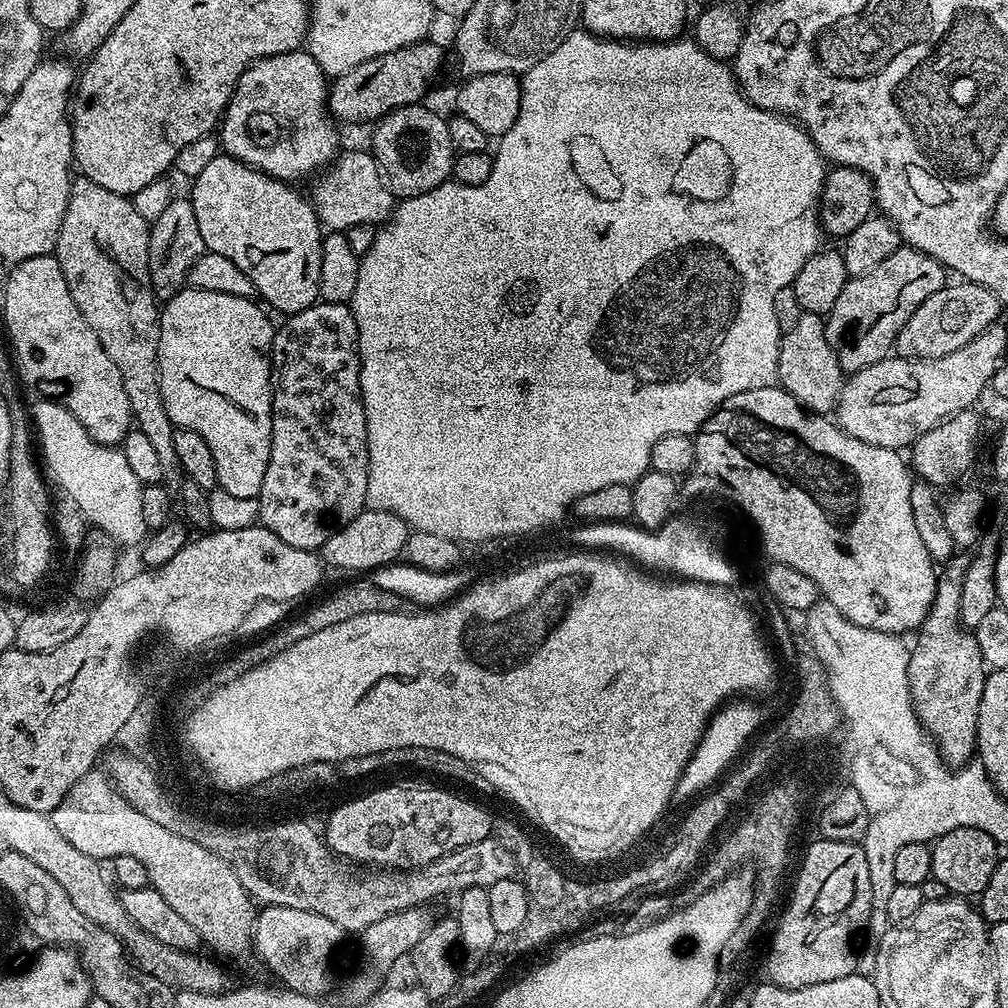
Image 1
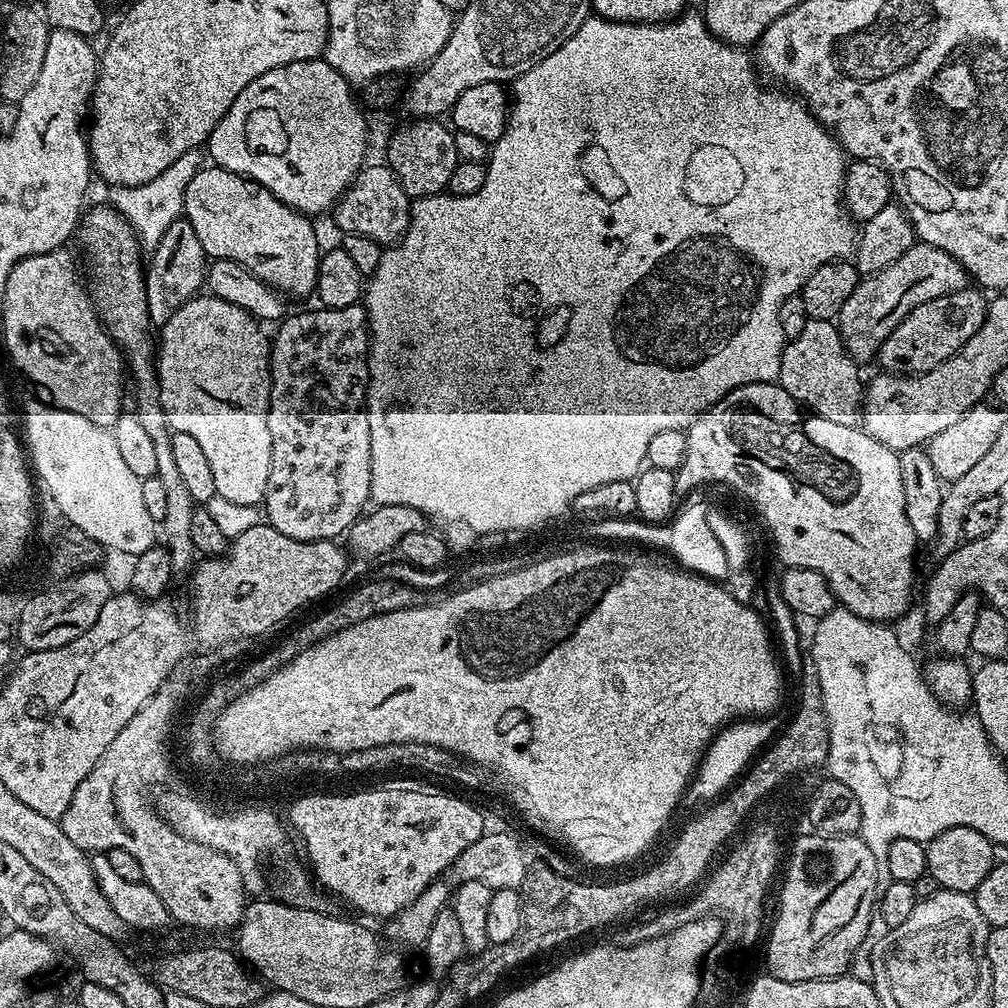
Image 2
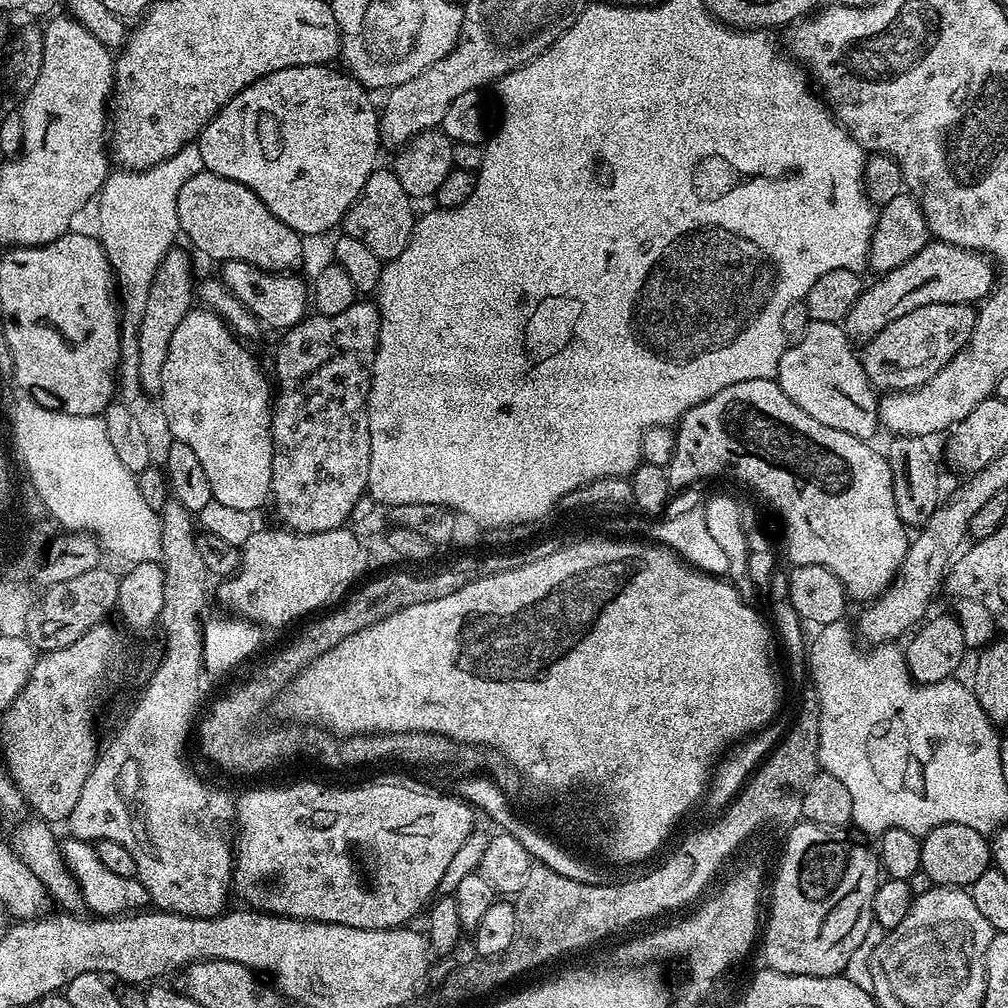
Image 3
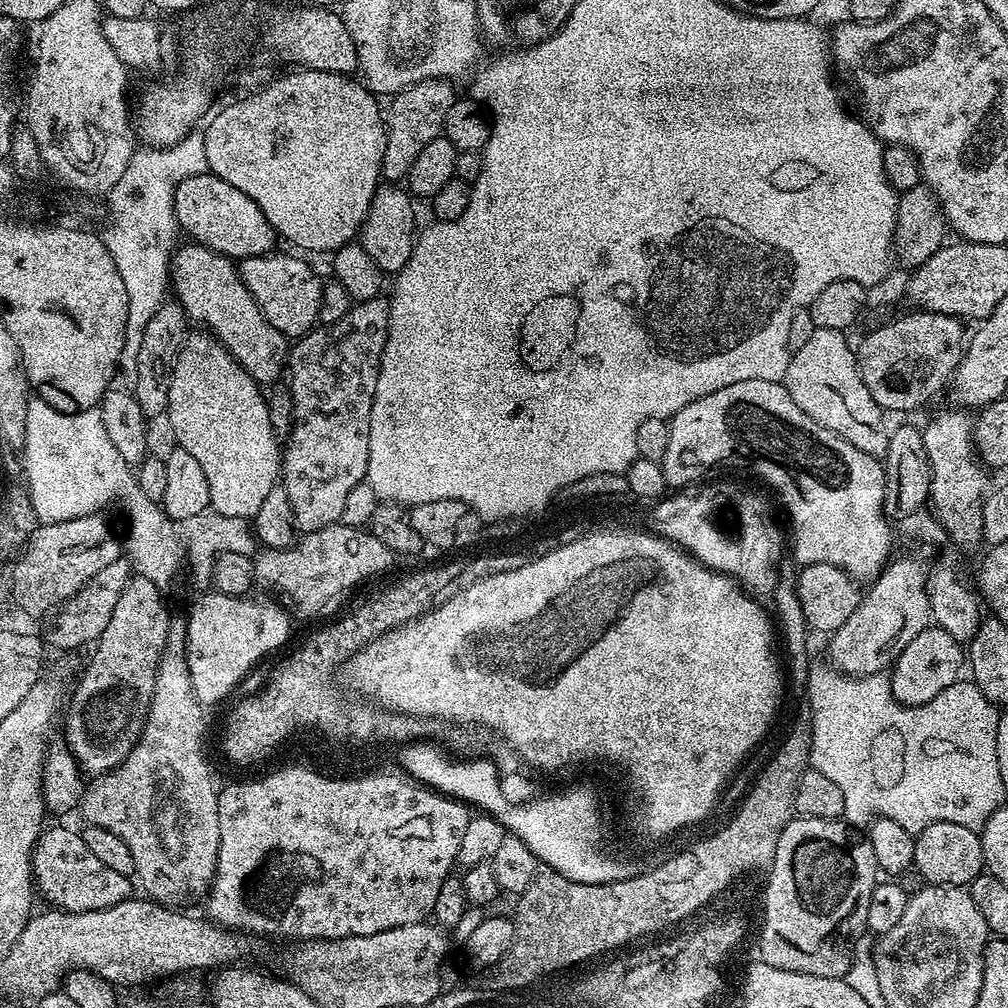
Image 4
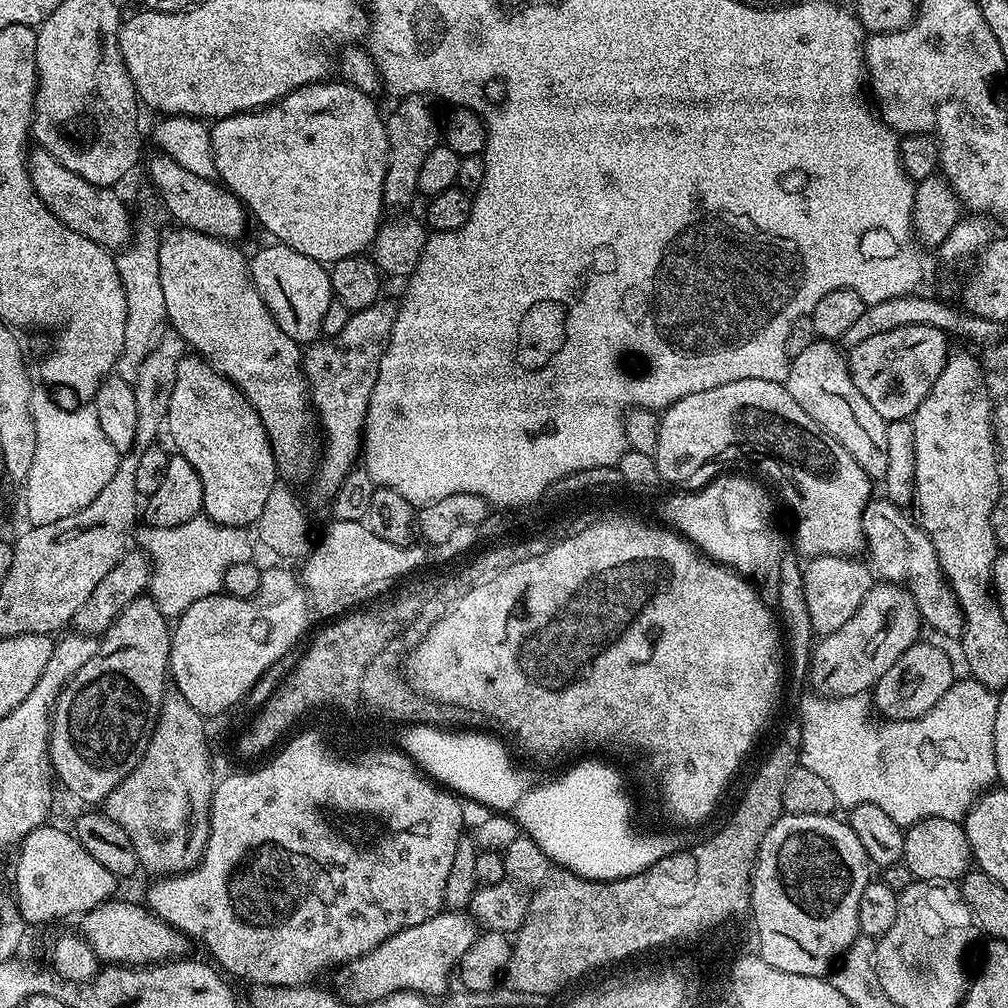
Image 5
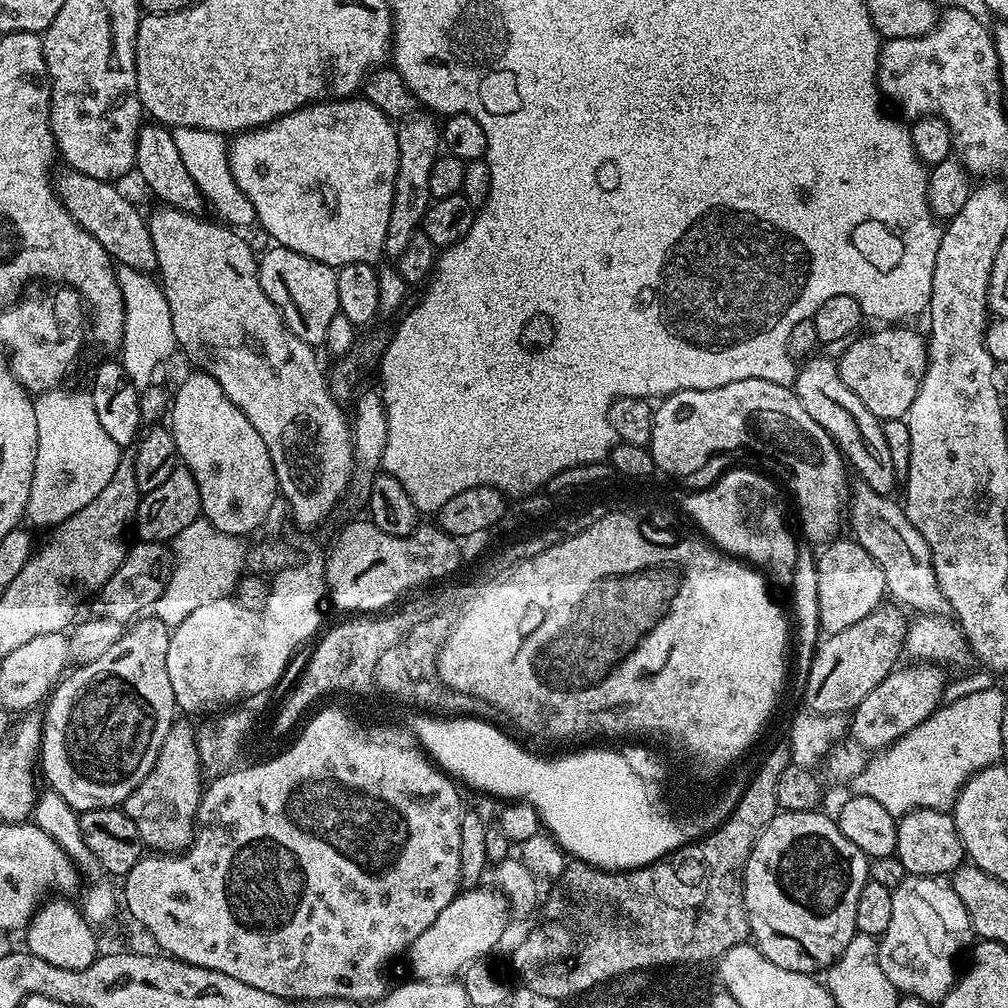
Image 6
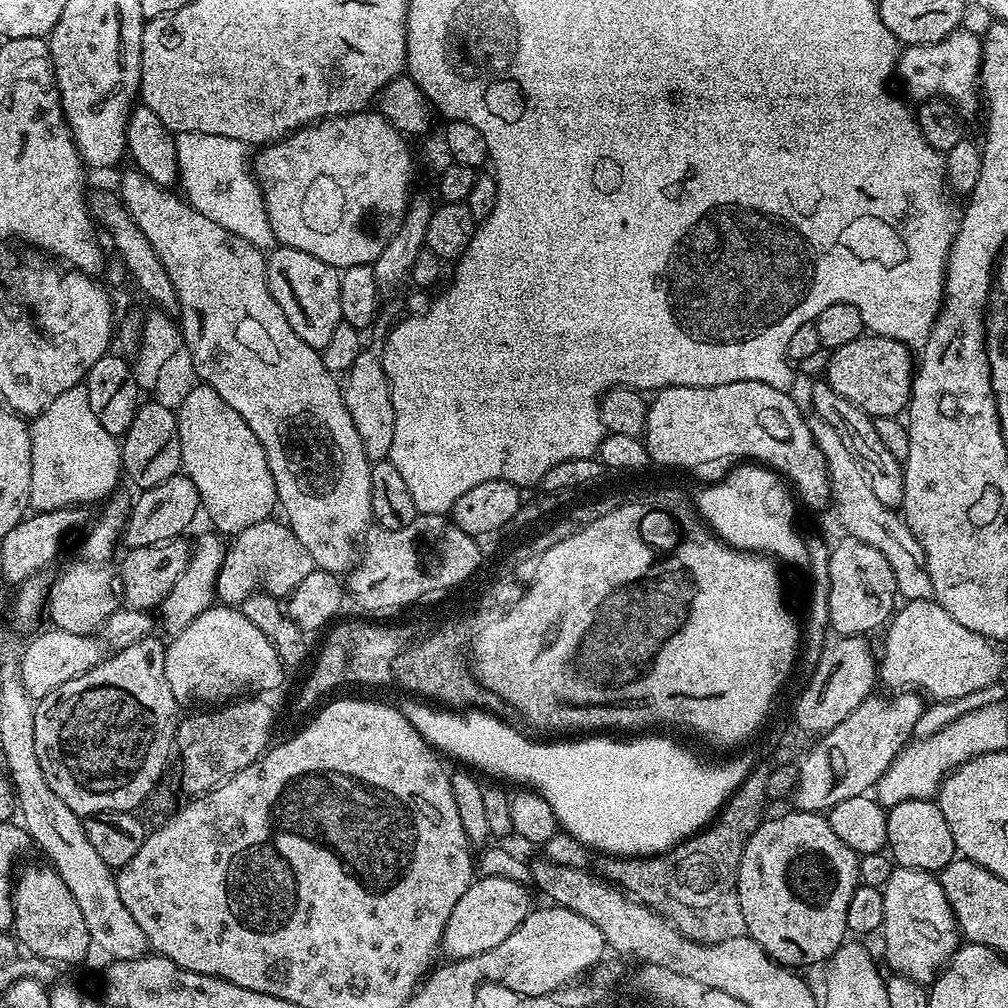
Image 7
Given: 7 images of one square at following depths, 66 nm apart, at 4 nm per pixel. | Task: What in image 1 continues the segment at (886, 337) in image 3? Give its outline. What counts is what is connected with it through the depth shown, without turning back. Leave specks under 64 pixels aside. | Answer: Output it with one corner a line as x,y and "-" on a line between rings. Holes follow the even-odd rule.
967,282
956,283
960,284
945,283
943,288
930,294
930,298
910,314
910,318
906,318
902,330
898,330
896,335
895,355
906,360
933,360
954,354
954,350
966,346
966,342
978,338
978,334
1001,319
1001,302
989,288

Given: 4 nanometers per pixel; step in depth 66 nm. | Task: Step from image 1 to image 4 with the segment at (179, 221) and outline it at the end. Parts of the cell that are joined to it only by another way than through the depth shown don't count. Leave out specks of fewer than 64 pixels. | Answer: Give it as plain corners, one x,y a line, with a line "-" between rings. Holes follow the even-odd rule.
164,302
150,318
142,334
142,346
138,353
138,382
132,395
135,396
138,406
142,406
145,417
163,417
168,411
170,398
170,378
174,366
178,362
178,354
182,350
184,341
190,335
190,321
182,306
175,302

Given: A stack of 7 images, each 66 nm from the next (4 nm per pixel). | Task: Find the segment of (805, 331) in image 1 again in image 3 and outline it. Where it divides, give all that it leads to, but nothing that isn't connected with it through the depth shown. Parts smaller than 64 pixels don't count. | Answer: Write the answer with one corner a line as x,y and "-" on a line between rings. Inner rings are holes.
814,320
808,325
802,342
785,347
774,379
794,406
806,410
822,426
871,441
876,428
881,427
878,392
868,383
863,359
852,348
855,348
853,341
840,324

